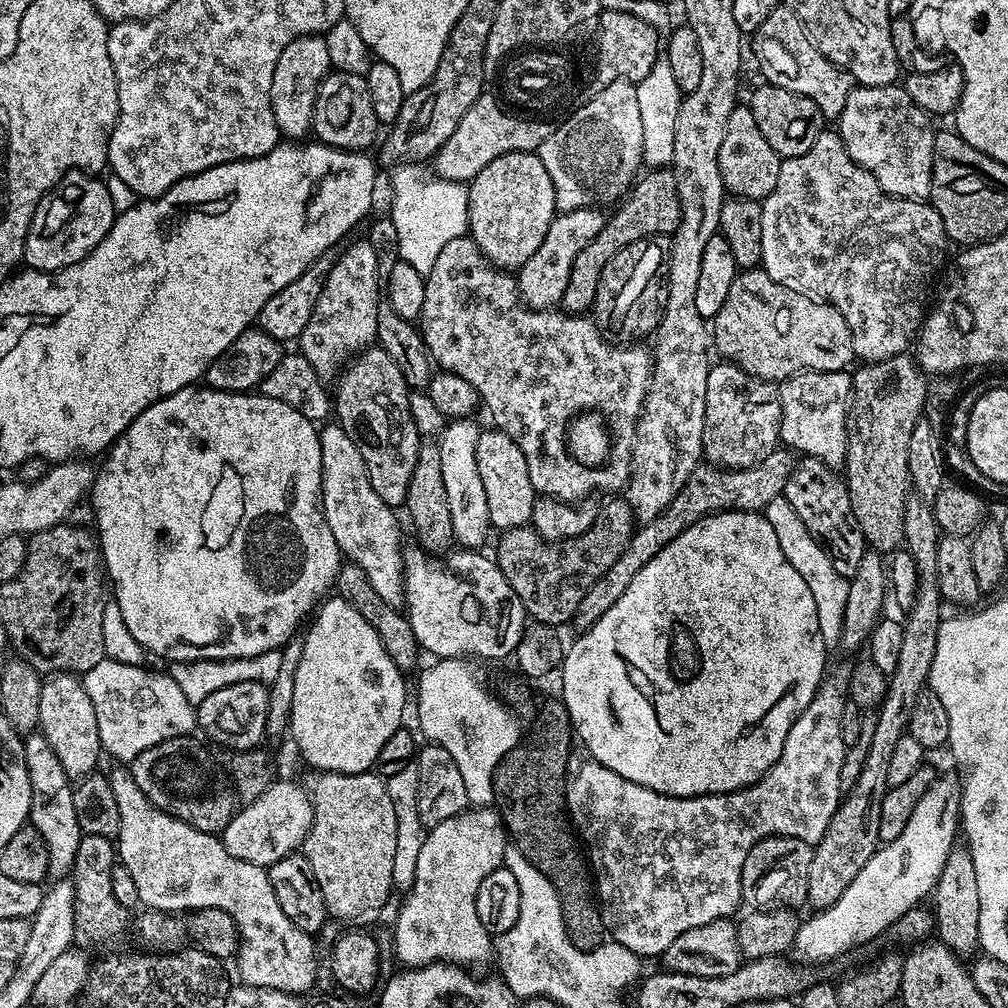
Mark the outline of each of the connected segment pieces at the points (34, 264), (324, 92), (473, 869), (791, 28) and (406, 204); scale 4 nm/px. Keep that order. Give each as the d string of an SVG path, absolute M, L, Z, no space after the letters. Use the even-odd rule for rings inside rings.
M67 172L40 199L30 230L24 243L23 263L38 272L58 272L86 258L106 238L116 221L114 202L110 202L110 190L99 175L86 172Z
M337 70L329 71L316 91L316 105L312 115L315 139L332 148L347 148L349 152L359 152L371 149L371 144L377 143L376 131L381 131L381 128L382 125L374 114L374 105L370 102L370 90L364 76Z
M492 806L469 807L454 814L454 818L446 818L446 822L438 822L427 829L419 851L413 884L403 897L397 928L394 930L395 959L404 968L421 968L427 964L441 962L473 966L472 964L484 964L488 959L490 961L493 959L494 940L478 918L476 899L478 886L482 886L482 878L486 878L486 874L503 865L509 848L510 837L504 827L504 817Z
M787 6L775 8L770 18L766 18L766 22L762 22L762 26L751 33L750 52L756 55L756 64L767 83L810 98L810 102L814 102L814 106L818 106L824 115L825 121L836 122L840 119L846 98L854 87L852 75L837 64L830 63L820 53L812 37L804 31L804 23L796 17L794 10Z
M409 162L391 169L392 212L390 219L398 230L398 256L425 278L434 270L438 253L446 242L468 231L468 184L458 180L443 180L431 167Z

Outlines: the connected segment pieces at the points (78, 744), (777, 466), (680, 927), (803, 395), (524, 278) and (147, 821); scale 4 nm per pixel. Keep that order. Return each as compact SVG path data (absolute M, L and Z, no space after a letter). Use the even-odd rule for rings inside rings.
M61 672L49 675L44 680L38 718L39 731L50 742L54 754L58 754L58 762L62 762L62 770L66 770L69 780L79 782L91 772L97 771L99 764L96 763L102 757L98 714L94 714L94 702L90 702L90 694L86 694L84 681L79 675Z
M777 450L749 468L717 468L715 464L707 462L697 464L690 478L686 478L686 486L678 490L674 502L670 502L670 506L666 506L666 510L662 510L658 518L640 524L633 531L632 540L618 562L614 562L614 566L610 566L610 570L606 570L606 574L602 574L602 578L598 578L598 582L590 586L586 598L582 598L570 621L571 627L576 627L577 633L592 628L594 622L598 622L598 618L602 618L602 614L606 614L606 610L610 610L610 606L614 606L614 602L618 602L618 598L626 594L626 586L634 582L634 574L638 574L638 570L642 570L642 566L646 566L646 562L650 562L650 558L654 558L658 550L670 546L670 542L674 542L674 538L678 538L682 530L694 526L694 522L716 512L763 513L767 504L774 502L774 498L783 496L784 487L796 462L797 457L791 451Z
M825 679L819 690L814 694L810 706L802 710L802 714L790 726L790 734L786 734L786 742L782 746L782 754L774 766L758 782L754 782L748 788L740 788L736 792L723 792L717 796L663 796L660 792L650 790L646 786L638 786L638 782L630 782L622 774L614 774L602 762L591 758L584 760L569 759L566 773L566 791L564 802L566 811L570 817L570 823L578 833L579 839L586 845L586 856L590 861L591 871L594 873L594 891L600 905L600 917L604 923L604 932L615 943L626 946L631 952L635 952L641 958L647 956L663 957L664 951L678 938L678 934L686 934L686 930L694 930L694 926L706 926L706 922L726 920L735 917L736 907L741 907L742 897L742 862L746 862L746 854L758 842L762 842L768 836L789 836L798 838L802 842L815 846L826 834L826 826L830 826L830 818L834 818L836 807L840 805L842 793L839 790L841 781L842 762L845 754L845 746L842 742L842 710L846 703L846 684L843 679Z
M805 370L797 372L787 380L779 381L780 405L782 418L780 419L780 444L785 449L796 454L813 456L826 462L831 468L839 469L848 453L848 422L850 419L850 401L852 398L852 377L847 371L814 372Z
M599 207L579 208L562 212L550 222L550 230L546 230L546 238L542 238L542 246L534 250L534 255L523 264L516 276L516 286L520 290L520 298L529 308L552 310L560 304L562 294L566 294L566 282L570 282L570 270L574 266L574 258L582 251L582 246L602 230L606 219Z
M124 766L116 767L120 768L108 776L120 819L120 833L114 840L122 863L134 877L140 904L145 909L169 914L184 914L197 908L226 910L242 937L243 983L304 994L316 980L313 937L298 930L298 926L282 914L267 868L234 858L219 835L194 830L194 826L151 804L146 794L138 790L131 771Z

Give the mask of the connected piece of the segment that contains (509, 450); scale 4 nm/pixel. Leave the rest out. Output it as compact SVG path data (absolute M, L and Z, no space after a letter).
M488 426L478 438L478 475L486 489L486 506L490 510L493 529L523 528L531 521L534 502L538 498L530 482L530 470L518 442L495 426Z

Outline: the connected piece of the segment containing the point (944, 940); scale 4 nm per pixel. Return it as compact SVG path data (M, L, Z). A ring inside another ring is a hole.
M952 847L946 858L946 866L942 866L942 874L938 874L936 887L930 893L931 900L934 932L939 943L945 944L949 950L961 958L971 957L980 943L980 927L978 926L980 903L978 902L978 877L974 874L974 858L967 847Z

